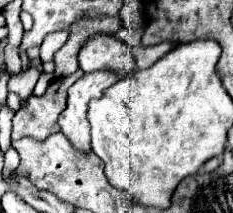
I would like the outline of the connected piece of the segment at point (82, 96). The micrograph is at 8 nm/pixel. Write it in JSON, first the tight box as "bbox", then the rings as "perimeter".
{"bbox":[59,72,119,150],"perimeter":[[[89,72],[83,74],[71,88],[69,88],[69,100],[67,108],[59,118],[61,132],[73,142],[75,148],[79,150],[89,150],[91,148],[91,124],[87,124],[87,108],[91,98],[99,98],[105,88],[115,84],[119,80],[117,72]]]}

